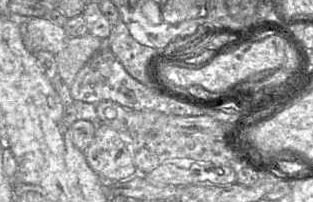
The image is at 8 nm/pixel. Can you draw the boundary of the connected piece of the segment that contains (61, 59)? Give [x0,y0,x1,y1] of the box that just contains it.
[55,33,105,87]

